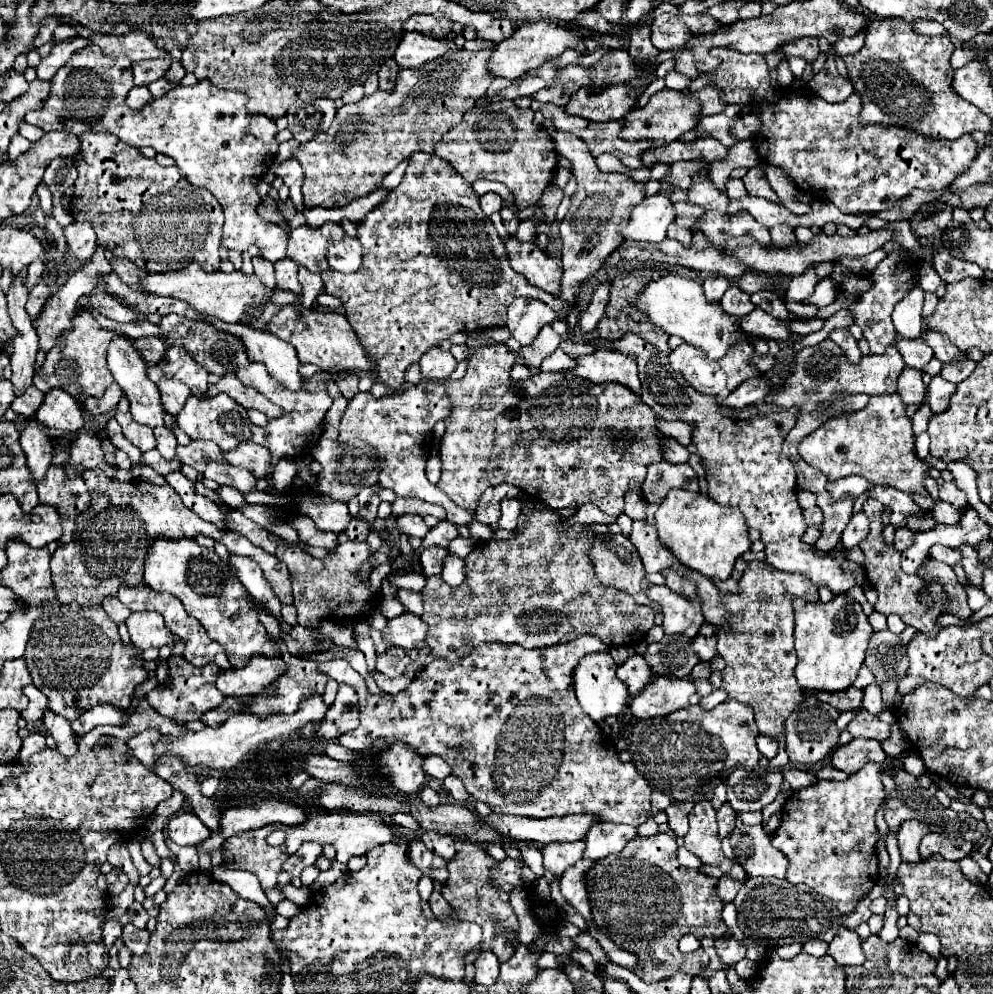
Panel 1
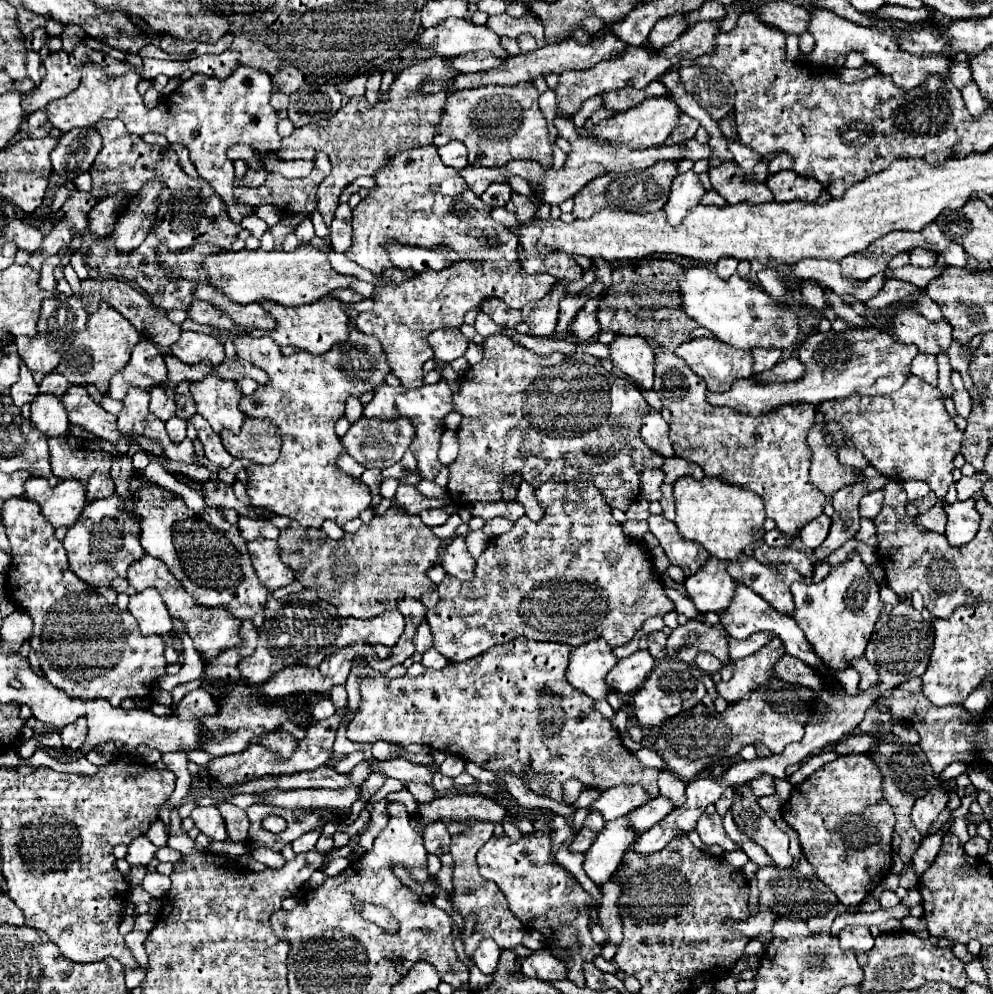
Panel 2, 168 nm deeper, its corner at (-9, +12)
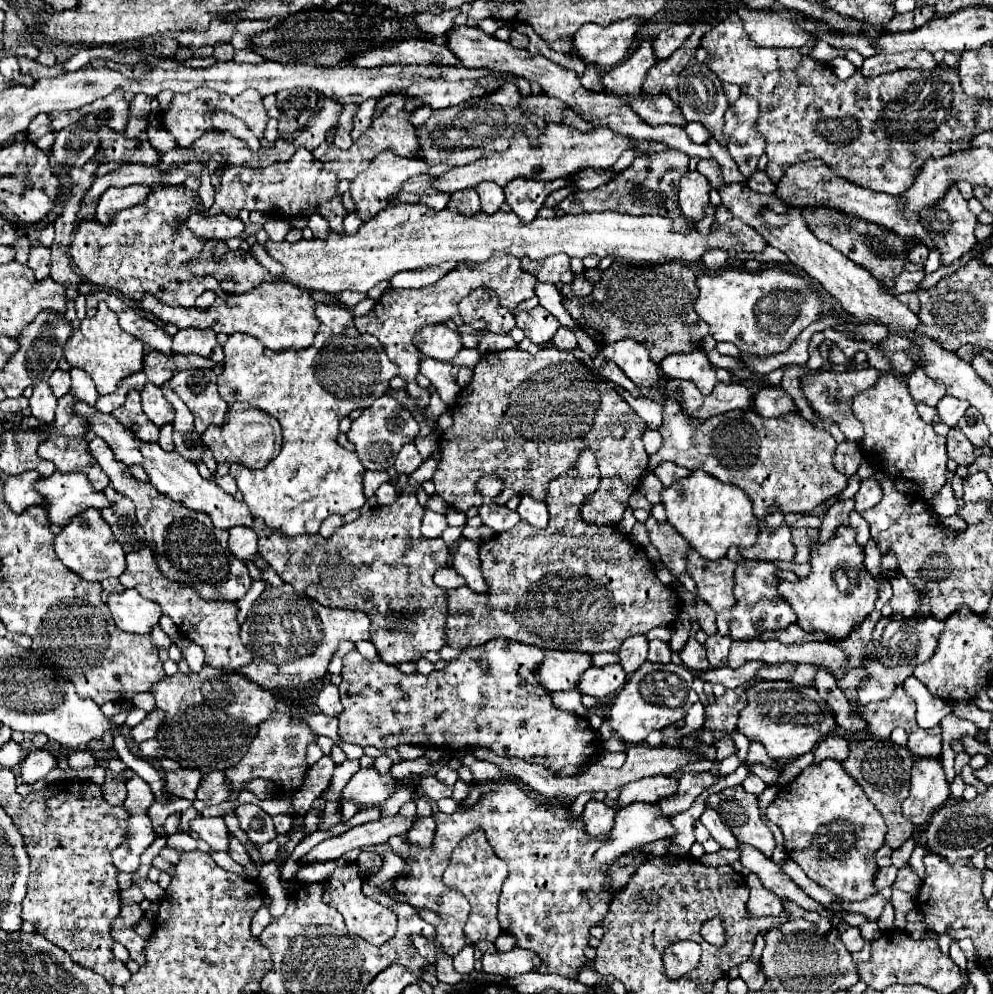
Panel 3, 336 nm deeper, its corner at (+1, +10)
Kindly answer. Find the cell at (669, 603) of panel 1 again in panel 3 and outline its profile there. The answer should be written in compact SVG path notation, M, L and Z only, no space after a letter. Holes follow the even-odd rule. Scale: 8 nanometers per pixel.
M694 550L688 552L688 574L698 586L698 596L716 612L730 608L736 602L732 594L734 568L736 562L730 562L728 558L706 560Z

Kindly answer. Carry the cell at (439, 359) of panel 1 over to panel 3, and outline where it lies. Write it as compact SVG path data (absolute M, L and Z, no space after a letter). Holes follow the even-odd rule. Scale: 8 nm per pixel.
M434 324L424 326L422 330L418 330L418 334L414 334L414 346L428 358L448 362L458 354L462 342L460 336L446 324Z

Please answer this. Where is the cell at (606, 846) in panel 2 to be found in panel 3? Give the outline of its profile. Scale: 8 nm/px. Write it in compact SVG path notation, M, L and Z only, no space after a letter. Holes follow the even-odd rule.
M634 802L616 812L614 828L606 836L604 846L596 850L594 860L598 864L610 864L620 854L666 836L674 836L670 818L662 816L654 804Z

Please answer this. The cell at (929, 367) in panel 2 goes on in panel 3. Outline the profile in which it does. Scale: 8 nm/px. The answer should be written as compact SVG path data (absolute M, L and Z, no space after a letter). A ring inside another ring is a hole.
M920 368L910 372L908 390L916 402L926 402L928 406L936 406L936 402L946 394L944 388L938 386L932 378L926 378L926 374Z

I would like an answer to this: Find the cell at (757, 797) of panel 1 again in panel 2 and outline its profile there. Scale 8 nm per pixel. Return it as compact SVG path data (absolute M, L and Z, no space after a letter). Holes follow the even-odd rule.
M762 776L760 780L754 780L752 784L750 784L750 788L752 788L752 792L760 798L760 796L770 796L770 794L774 794L776 792L776 788L774 788L774 778L772 776Z

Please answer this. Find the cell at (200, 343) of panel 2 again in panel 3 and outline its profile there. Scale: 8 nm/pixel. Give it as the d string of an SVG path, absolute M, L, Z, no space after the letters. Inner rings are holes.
M184 328L178 330L174 336L172 352L174 354L200 354L210 356L212 348L216 346L216 334L214 330L200 330L200 328Z

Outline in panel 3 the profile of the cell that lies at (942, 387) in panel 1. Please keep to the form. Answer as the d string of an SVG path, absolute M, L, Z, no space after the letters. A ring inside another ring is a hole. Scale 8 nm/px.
M944 396L944 398L940 398L936 410L938 410L938 416L940 416L940 420L944 424L956 426L958 420L964 416L964 412L966 412L968 406L970 404L966 400L958 400L958 398L952 398L952 396Z

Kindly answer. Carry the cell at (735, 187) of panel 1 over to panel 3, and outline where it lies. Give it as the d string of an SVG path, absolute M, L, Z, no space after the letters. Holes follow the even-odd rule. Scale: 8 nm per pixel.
M740 96L724 116L726 148L746 178L757 170L760 156L764 154L764 138L754 130L756 118L758 102L746 96Z

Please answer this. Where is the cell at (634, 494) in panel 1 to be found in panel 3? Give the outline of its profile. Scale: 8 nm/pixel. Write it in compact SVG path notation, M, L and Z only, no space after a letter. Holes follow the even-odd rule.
M648 472L648 474L642 476L638 492L642 492L650 504L660 504L660 492L662 492L662 488L664 488L662 482L658 482L658 478L652 472Z

